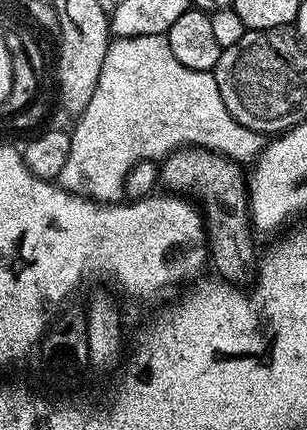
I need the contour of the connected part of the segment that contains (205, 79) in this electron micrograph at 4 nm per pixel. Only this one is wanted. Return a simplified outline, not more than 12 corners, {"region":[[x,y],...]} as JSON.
{"region":[[165,36],[110,41],[56,181],[122,201],[133,165],[201,147],[252,164],[210,71]]}

